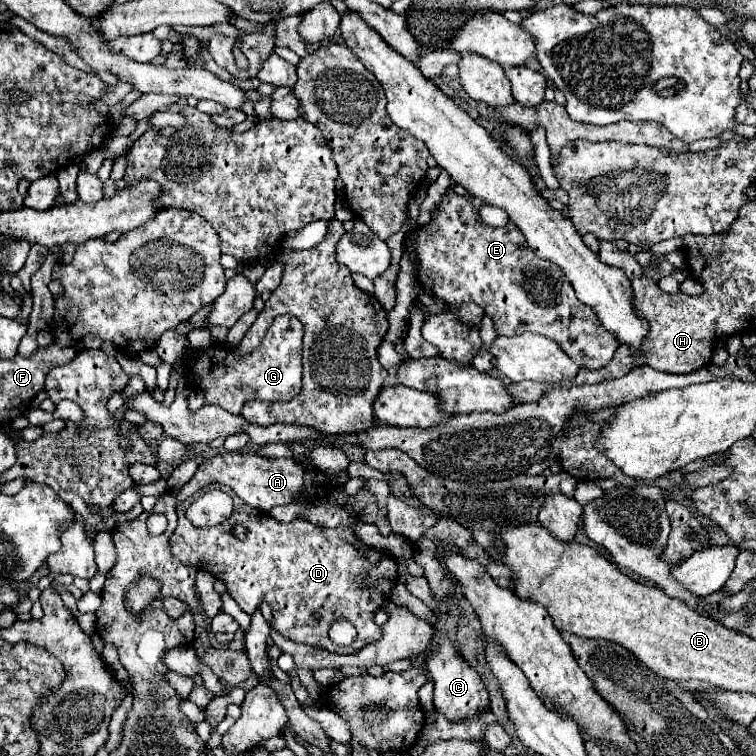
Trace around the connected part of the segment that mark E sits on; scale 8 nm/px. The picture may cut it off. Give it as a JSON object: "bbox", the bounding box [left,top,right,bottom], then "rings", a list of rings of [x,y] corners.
{"bbox":[415,191,619,369],"rings":[[[447,191],[433,219],[421,227],[415,247],[419,283],[447,305],[447,309],[435,315],[427,311],[423,327],[425,341],[431,341],[441,357],[461,365],[471,364],[483,343],[479,330],[458,319],[457,307],[477,303],[493,319],[497,335],[519,335],[525,331],[543,335],[553,339],[585,369],[601,369],[613,359],[619,347],[615,337],[605,331],[595,311],[577,299],[563,269],[539,259],[513,223],[507,227],[485,225],[465,197]]]}

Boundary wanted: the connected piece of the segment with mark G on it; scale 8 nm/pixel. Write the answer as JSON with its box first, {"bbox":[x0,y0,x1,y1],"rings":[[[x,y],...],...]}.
{"bbox":[189,315,303,415],"rings":[[[281,315],[273,321],[261,345],[249,355],[239,357],[235,349],[225,345],[211,345],[209,349],[191,353],[195,359],[189,381],[205,391],[205,403],[223,407],[225,411],[239,415],[245,401],[289,401],[301,391],[301,339],[303,325],[293,315]]]}

